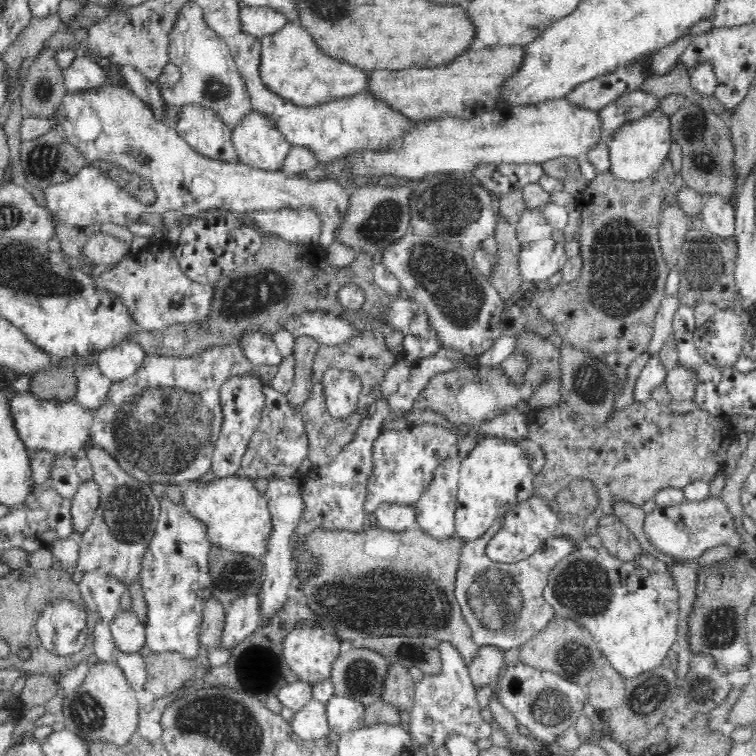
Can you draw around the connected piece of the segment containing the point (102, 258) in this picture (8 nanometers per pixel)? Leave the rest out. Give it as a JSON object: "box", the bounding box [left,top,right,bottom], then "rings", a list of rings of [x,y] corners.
{"box":[82,232,130,265],"rings":[[[99,232],[88,239],[82,256],[85,258],[85,262],[113,265],[122,262],[129,250],[130,244],[126,240]]]}

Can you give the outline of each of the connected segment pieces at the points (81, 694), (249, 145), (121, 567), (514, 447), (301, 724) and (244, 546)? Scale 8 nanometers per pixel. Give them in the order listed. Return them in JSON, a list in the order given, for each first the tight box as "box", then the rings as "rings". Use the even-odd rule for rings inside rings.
[{"box":[62,661,141,748],"rings":[[[92,661],[82,684],[66,694],[62,701],[63,723],[87,746],[101,740],[120,748],[137,732],[141,704],[116,664]]]},{"box":[233,110,293,171],"rings":[[[256,110],[234,128],[233,140],[240,162],[265,171],[280,169],[293,148],[278,123]]]},{"box":[74,448,162,588],"rings":[[[92,448],[88,450],[87,456],[94,471],[92,480],[100,490],[100,502],[90,529],[78,540],[78,560],[74,570],[101,572],[127,588],[139,576],[144,555],[155,536],[162,500],[153,495],[148,484],[126,476],[119,464],[105,452]]]},{"box":[455,435,535,541],"rings":[[[492,435],[478,439],[459,468],[455,532],[466,541],[486,534],[485,530],[499,516],[506,516],[518,502],[534,495],[535,476],[530,459],[518,441]]]},{"box":[291,699,330,739],"rings":[[[314,699],[302,706],[291,722],[292,729],[300,737],[317,739],[330,732],[326,703]]]},{"box":[181,475,275,567],"rings":[[[238,475],[204,485],[187,483],[181,489],[185,496],[184,507],[194,520],[204,524],[210,544],[222,551],[248,556],[263,567],[267,562],[269,543],[273,540],[275,518],[272,517],[267,497],[258,491],[251,478]]]}]

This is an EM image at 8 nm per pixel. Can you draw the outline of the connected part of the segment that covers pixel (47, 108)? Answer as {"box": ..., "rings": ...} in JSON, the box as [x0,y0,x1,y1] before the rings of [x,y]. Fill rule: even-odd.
{"box":[21,42,68,117],"rings":[[[46,42],[32,60],[21,90],[26,115],[48,117],[68,95],[64,71],[58,66],[58,50]]]}

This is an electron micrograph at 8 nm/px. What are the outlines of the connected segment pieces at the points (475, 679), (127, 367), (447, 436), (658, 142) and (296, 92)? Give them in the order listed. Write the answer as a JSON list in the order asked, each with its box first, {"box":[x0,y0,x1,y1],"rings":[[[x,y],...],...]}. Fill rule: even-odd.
[{"box":[467,646,504,694],"rings":[[[492,646],[480,648],[477,656],[467,663],[468,678],[475,694],[488,684],[492,685],[504,672],[503,653]]]},{"box":[95,340,147,382],"rings":[[[128,340],[102,349],[96,353],[95,361],[102,373],[114,382],[124,382],[143,365],[147,355],[142,343]]]},{"box":[364,421,458,520],"rings":[[[411,421],[404,430],[386,430],[374,446],[376,471],[369,485],[364,513],[370,520],[380,507],[393,505],[415,506],[432,480],[433,468],[440,457],[457,445],[458,434],[453,429]]]},{"box":[608,111,672,182],"rings":[[[657,111],[646,118],[634,120],[624,124],[618,131],[614,132],[613,142],[608,145],[612,166],[610,172],[619,179],[637,182],[652,179],[666,164],[672,150],[671,126],[669,117]]]},{"box":[261,23,372,108],"rings":[[[287,23],[276,33],[261,38],[263,82],[290,104],[312,108],[364,93],[372,84],[372,72],[329,56],[319,40],[301,23]]]}]

